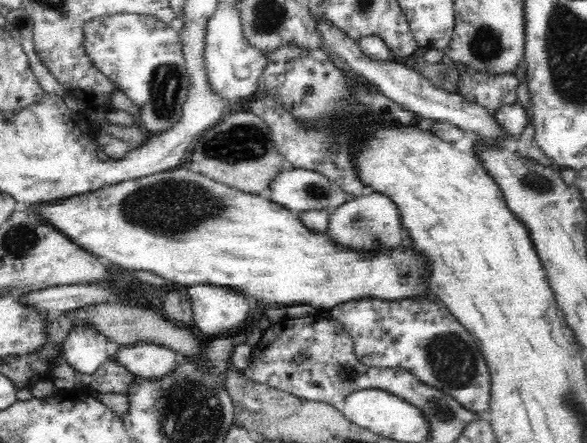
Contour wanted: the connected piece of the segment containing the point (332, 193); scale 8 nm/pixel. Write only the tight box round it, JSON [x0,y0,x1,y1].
[268,165,346,213]

